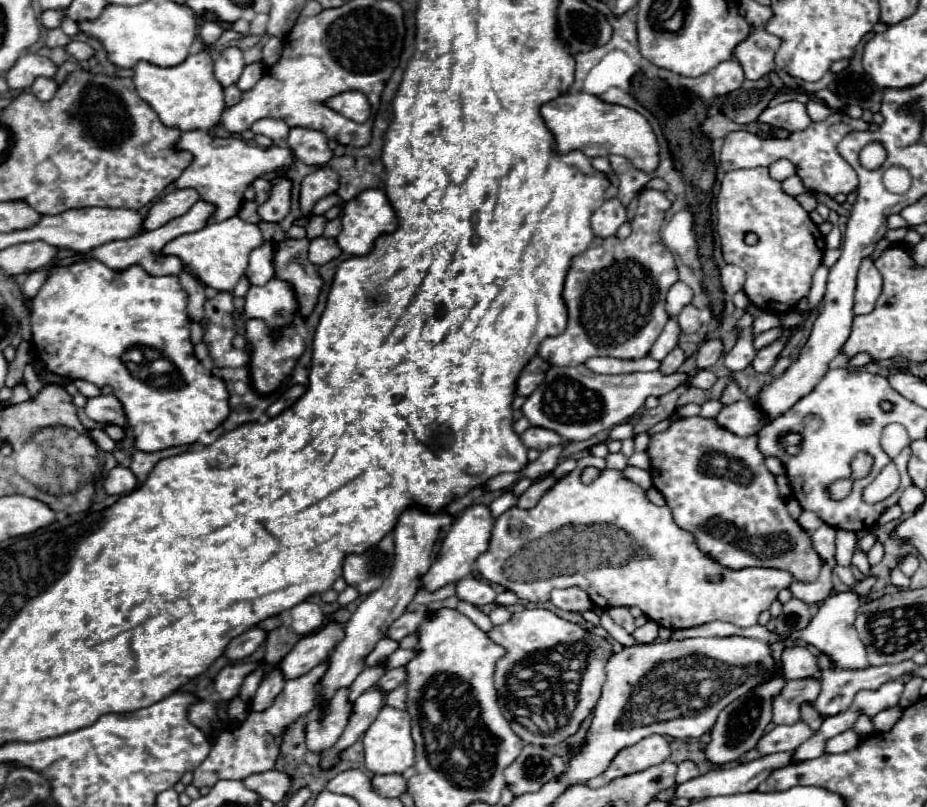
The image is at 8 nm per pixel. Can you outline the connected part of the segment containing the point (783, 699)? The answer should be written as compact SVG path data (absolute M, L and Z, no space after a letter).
M813 678L789 680L783 692L773 700L773 722L775 724L795 724L801 720L801 702L815 702L819 694L819 682Z

